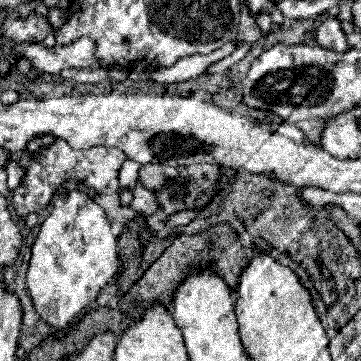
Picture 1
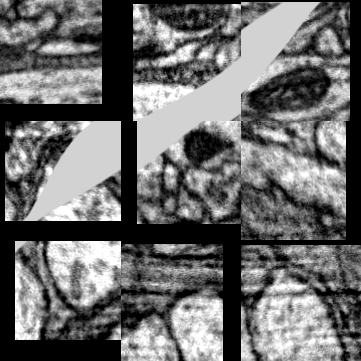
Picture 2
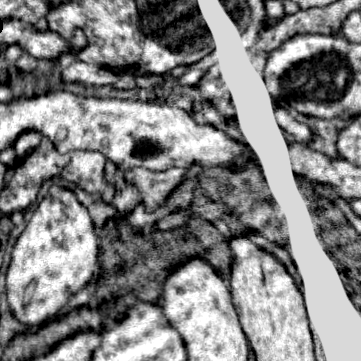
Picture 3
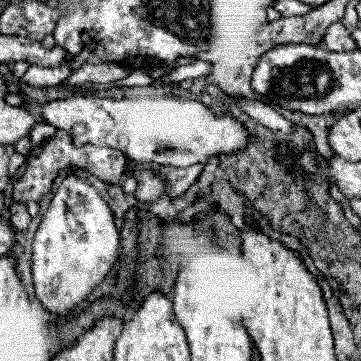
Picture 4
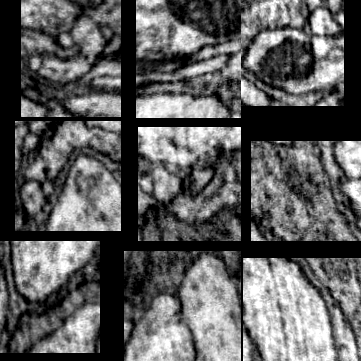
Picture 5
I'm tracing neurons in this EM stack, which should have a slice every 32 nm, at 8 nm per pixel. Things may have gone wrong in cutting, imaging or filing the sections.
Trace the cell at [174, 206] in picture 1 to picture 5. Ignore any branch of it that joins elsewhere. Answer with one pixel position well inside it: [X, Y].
[197, 179]

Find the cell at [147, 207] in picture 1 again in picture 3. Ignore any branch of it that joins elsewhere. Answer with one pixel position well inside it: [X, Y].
[127, 195]

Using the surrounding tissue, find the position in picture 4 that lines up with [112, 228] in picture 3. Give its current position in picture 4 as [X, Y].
[133, 222]

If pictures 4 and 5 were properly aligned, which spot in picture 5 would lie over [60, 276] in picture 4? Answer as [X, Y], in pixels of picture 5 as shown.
[38, 266]

